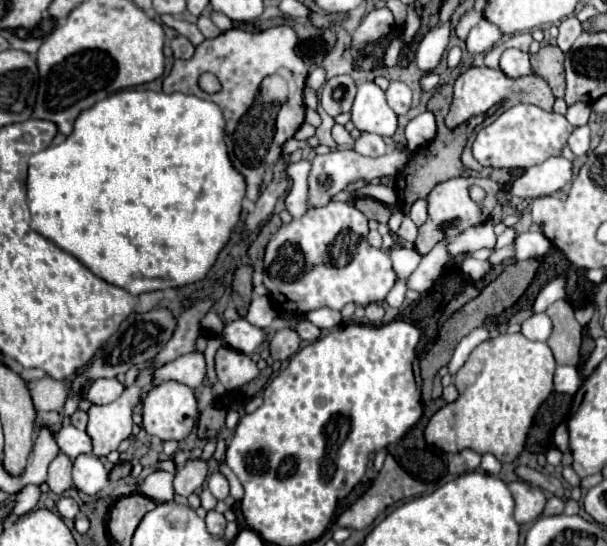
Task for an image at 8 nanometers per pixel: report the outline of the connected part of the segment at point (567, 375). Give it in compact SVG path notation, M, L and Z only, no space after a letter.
M558 365L556 367L556 371L554 371L554 389L558 393L574 395L580 385L582 385L582 379L580 379L576 367L570 367L570 365Z

